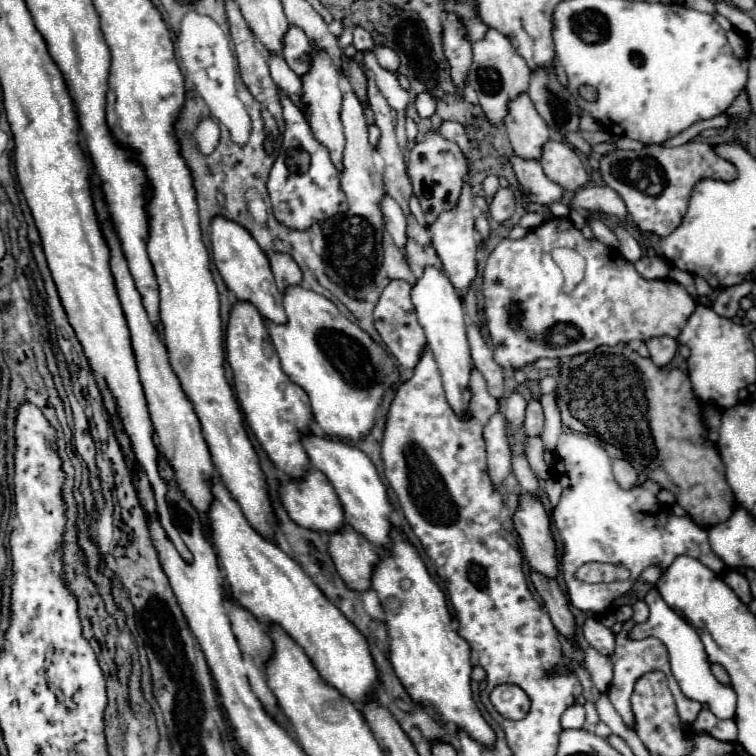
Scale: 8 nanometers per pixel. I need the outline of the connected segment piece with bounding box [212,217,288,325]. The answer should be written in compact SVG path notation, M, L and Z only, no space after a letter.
M222 217L214 219L212 221L212 253L214 253L214 263L226 287L236 295L238 301L252 303L264 319L276 325L284 325L288 321L282 307L282 293L276 287L268 257L264 255L264 251L258 247L258 243L252 239L252 235L244 227L238 227L238 223L222 219Z

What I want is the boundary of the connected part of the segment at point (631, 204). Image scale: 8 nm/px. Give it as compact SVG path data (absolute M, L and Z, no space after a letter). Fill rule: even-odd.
M690 141L688 145L682 145L682 147L674 147L674 149L666 149L666 147L660 147L660 145L652 145L652 147L646 147L642 151L612 151L608 155L604 155L600 159L600 173L604 177L604 183L608 187L612 187L614 191L618 191L618 195L624 199L626 207L628 207L628 213L634 221L634 225L642 231L642 233L656 233L658 237L666 237L670 235L684 219L684 213L688 209L688 203L690 203L690 193L692 189L696 187L696 183L700 183L702 179L720 179L720 181L734 181L736 179L736 167L722 159L720 155L716 155L714 147L706 145L706 143L698 143L698 141ZM642 157L652 157L656 159L664 173L666 173L666 185L662 189L660 195L652 197L652 195L646 195L646 193L632 193L632 185L628 185L626 181L622 181L620 177L614 175L614 167L620 165L620 163L626 163L626 161L634 161L634 159L642 159Z

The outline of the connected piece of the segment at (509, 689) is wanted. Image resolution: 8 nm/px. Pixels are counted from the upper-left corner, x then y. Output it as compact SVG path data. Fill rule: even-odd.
M498 685L490 693L490 701L496 711L506 719L522 719L530 710L531 702L528 695L518 685Z

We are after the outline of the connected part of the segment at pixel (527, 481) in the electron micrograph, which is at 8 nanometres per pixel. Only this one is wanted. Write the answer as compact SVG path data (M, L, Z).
M512 455L512 471L514 471L520 487L538 499L538 487L540 487L540 483L538 483L538 477L530 469L530 465L528 465L528 461L526 461L524 455Z

